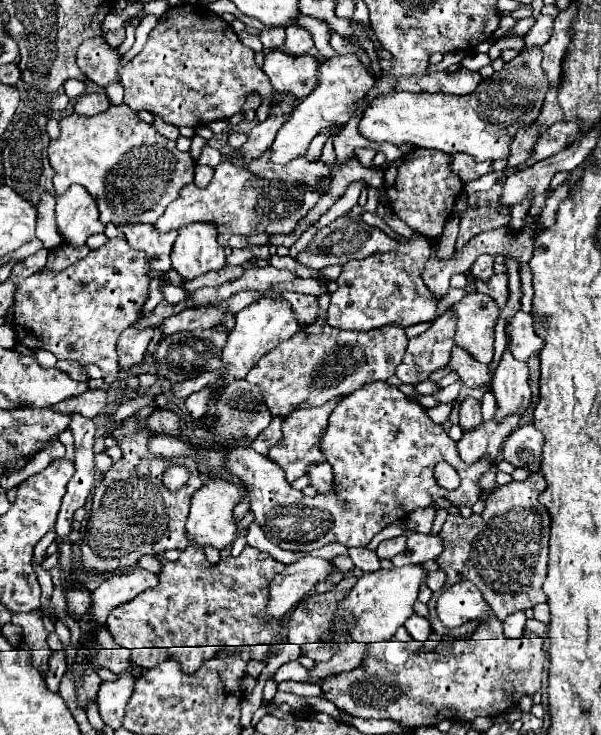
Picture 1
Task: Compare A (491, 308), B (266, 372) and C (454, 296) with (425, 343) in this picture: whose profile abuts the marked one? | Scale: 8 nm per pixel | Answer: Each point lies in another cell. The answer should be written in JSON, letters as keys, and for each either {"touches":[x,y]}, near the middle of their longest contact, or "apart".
{"A":{"touches":[454,326]},"B":{"touches":[402,357]},"C":{"touches":[440,316]}}

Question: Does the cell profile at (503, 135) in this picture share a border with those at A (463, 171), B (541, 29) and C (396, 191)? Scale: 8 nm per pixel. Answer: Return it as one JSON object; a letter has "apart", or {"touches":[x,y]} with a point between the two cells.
{"A":{"touches":[472,157]},"B":{"touches":[532,47]},"C":{"touches":[434,149]}}

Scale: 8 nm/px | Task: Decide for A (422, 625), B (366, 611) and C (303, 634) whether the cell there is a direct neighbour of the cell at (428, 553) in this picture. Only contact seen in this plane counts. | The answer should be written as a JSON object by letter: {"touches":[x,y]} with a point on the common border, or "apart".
{"A":"apart","B":{"touches":[406,565]},"C":"apart"}

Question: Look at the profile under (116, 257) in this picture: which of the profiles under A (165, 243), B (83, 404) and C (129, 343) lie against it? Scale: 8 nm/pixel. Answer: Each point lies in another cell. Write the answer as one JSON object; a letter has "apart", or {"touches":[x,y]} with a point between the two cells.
{"A":{"touches":[138,250]},"B":"apart","C":{"touches":[116,348]}}

